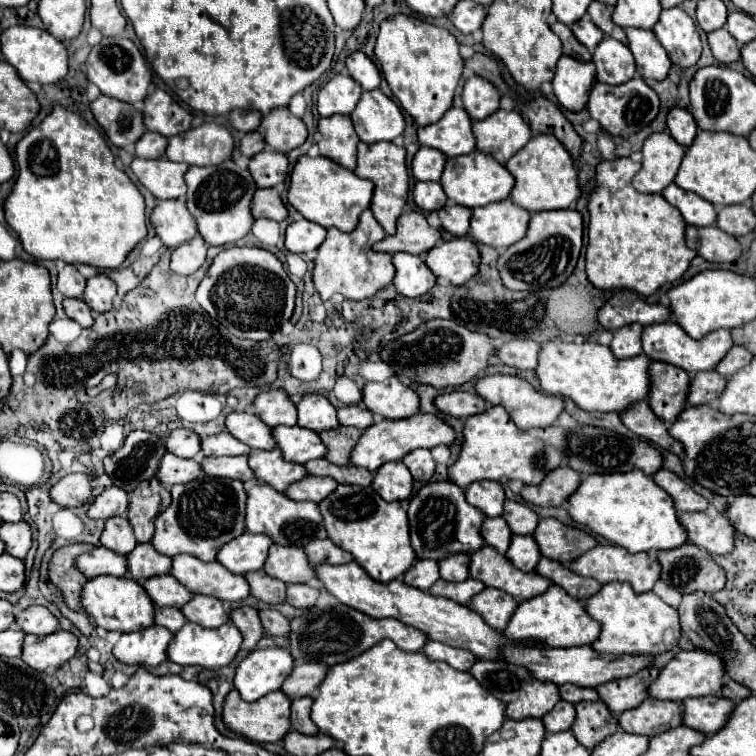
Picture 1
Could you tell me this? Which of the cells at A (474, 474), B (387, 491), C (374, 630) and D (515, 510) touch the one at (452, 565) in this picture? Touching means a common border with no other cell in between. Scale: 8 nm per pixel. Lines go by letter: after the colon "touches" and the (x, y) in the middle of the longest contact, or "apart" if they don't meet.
A: apart
B: apart
C: apart
D: apart

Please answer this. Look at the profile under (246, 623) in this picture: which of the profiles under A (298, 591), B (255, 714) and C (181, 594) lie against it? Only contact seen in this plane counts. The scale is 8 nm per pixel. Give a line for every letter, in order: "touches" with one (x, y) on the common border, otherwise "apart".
A: apart
B: apart
C: apart

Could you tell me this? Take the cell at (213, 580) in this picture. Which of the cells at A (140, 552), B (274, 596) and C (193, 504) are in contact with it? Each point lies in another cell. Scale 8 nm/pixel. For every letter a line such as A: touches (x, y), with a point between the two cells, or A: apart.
A: touches (170, 565)
B: touches (247, 583)
C: touches (194, 556)

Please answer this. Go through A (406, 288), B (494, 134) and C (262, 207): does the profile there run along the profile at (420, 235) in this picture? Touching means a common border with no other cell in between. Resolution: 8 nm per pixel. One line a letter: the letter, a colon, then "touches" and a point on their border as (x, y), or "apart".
A: touches (408, 252)
B: apart
C: apart

